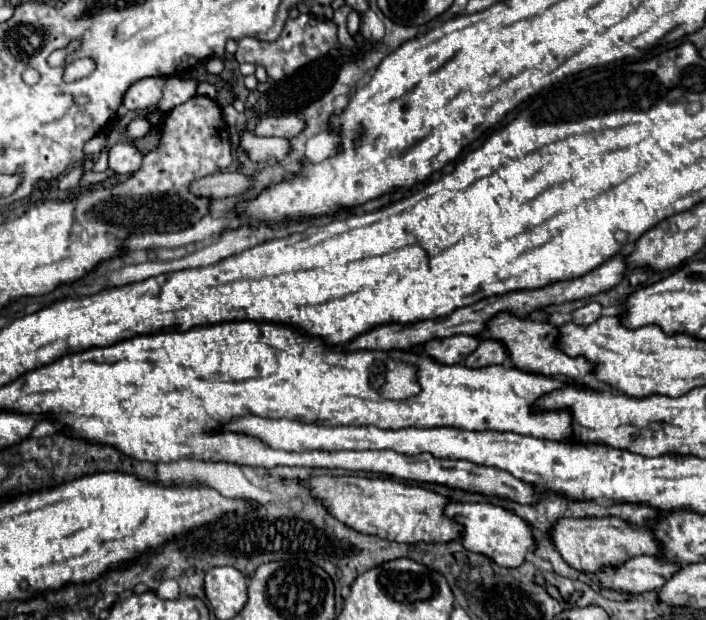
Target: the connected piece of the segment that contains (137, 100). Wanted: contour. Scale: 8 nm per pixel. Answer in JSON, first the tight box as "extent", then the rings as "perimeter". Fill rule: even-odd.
{"extent":[124,76,164,110],"perimeter":[[[160,76],[142,78],[142,80],[134,82],[124,94],[124,106],[128,110],[156,108],[158,100],[162,98],[162,84],[164,84],[164,78],[160,78]]]}

